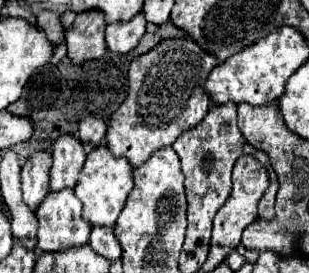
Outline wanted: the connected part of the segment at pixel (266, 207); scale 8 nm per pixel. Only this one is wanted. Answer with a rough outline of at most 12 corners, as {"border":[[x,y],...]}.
{"border":[[268,167],[270,189],[260,199],[260,219],[274,219],[278,179]]}

